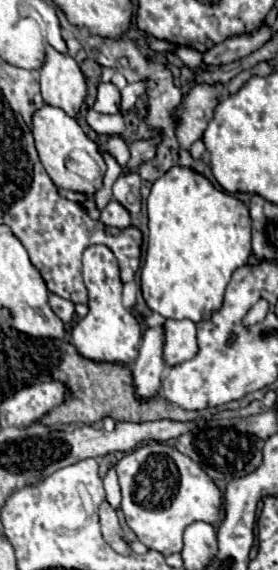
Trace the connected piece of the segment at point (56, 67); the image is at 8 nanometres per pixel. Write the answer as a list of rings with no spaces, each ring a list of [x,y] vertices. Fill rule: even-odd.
[[[46,46],[46,60],[40,68],[40,86],[46,104],[62,108],[72,118],[80,112],[86,96],[86,82],[72,56]]]

